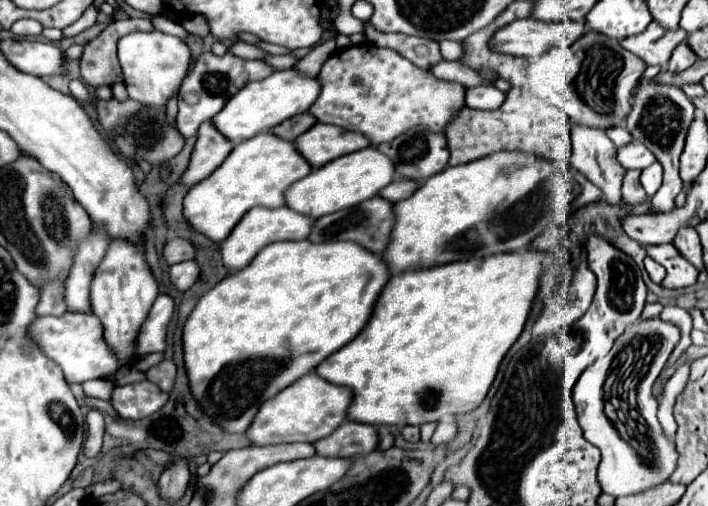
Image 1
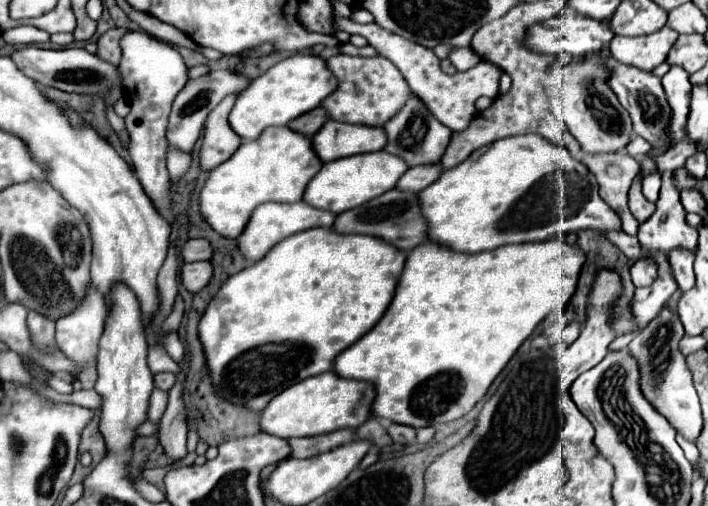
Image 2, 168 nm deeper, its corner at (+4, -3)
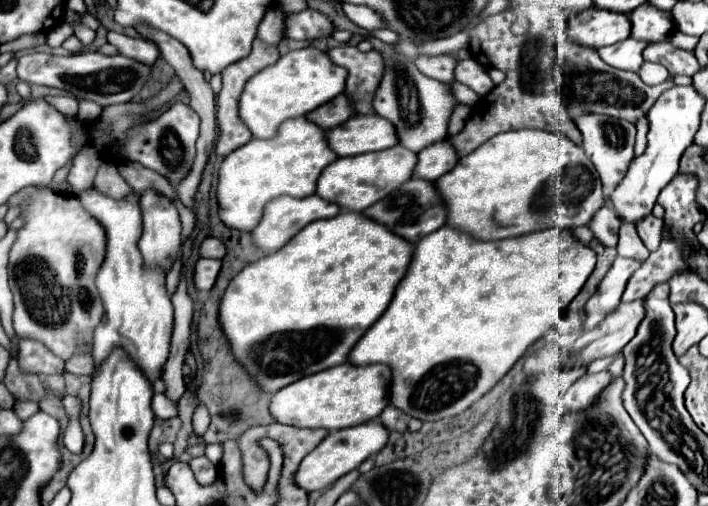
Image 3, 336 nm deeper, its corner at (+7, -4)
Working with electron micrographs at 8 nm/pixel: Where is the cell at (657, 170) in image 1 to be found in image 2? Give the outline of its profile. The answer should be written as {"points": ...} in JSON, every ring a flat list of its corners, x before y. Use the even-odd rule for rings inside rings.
{"points":[[647,175,647,179,643,179,643,195,653,203,657,201,659,187,661,187,661,175]]}

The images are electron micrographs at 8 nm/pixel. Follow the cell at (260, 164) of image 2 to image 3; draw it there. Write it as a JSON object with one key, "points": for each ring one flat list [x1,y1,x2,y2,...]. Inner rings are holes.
{"points":[[306,116,286,120,276,138,250,140,242,148,236,148,220,166,218,176,218,204,220,218,234,230,250,232,258,226,264,206,284,194,304,198,316,192,316,182,322,170,338,156,332,152,326,140,326,130,312,124]]}

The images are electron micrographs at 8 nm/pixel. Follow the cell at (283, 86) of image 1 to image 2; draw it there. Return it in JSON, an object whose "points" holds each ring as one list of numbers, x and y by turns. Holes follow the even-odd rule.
{"points":[[293,55,267,73,257,77,243,93,237,95,235,105,229,113,229,125,241,139,257,139,265,127,287,125,299,115,315,109,331,91,335,91,337,81,329,73,325,61,317,55]]}

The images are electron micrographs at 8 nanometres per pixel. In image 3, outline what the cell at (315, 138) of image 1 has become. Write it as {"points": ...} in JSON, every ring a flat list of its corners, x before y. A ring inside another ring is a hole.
{"points":[[354,114,344,124,328,130,330,148,338,156,354,156,372,150,386,150,396,146,396,128,382,116]]}

